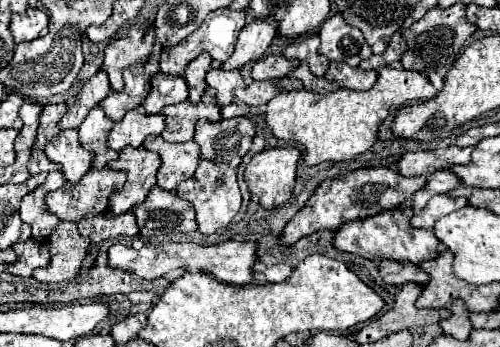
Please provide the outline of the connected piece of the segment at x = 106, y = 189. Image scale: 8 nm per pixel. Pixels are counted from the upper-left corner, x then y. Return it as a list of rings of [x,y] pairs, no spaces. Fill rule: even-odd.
[[[90,167],[88,173],[76,184],[66,182],[63,187],[46,195],[46,207],[54,213],[60,221],[74,221],[78,223],[84,217],[94,217],[108,209],[110,195],[120,191],[126,181],[126,171],[112,171],[112,169],[94,169]]]

